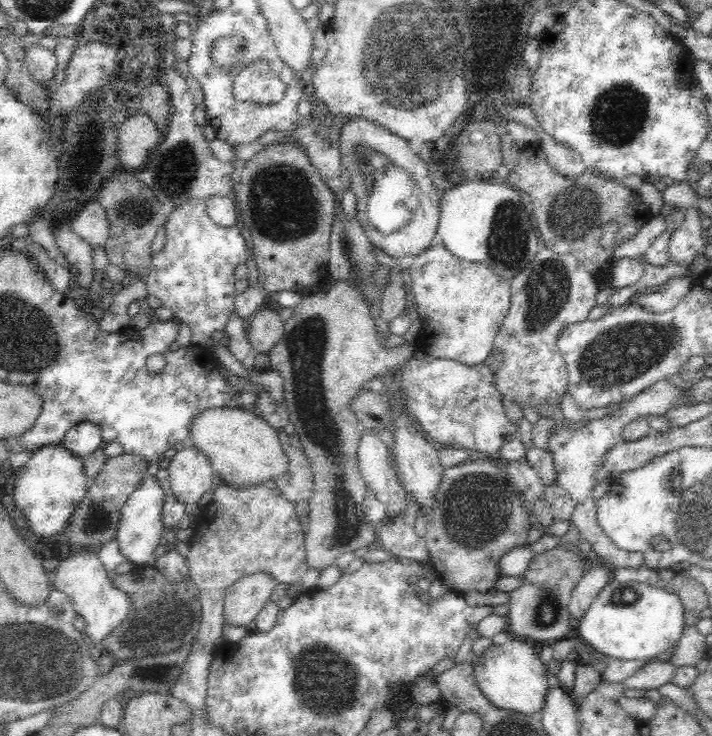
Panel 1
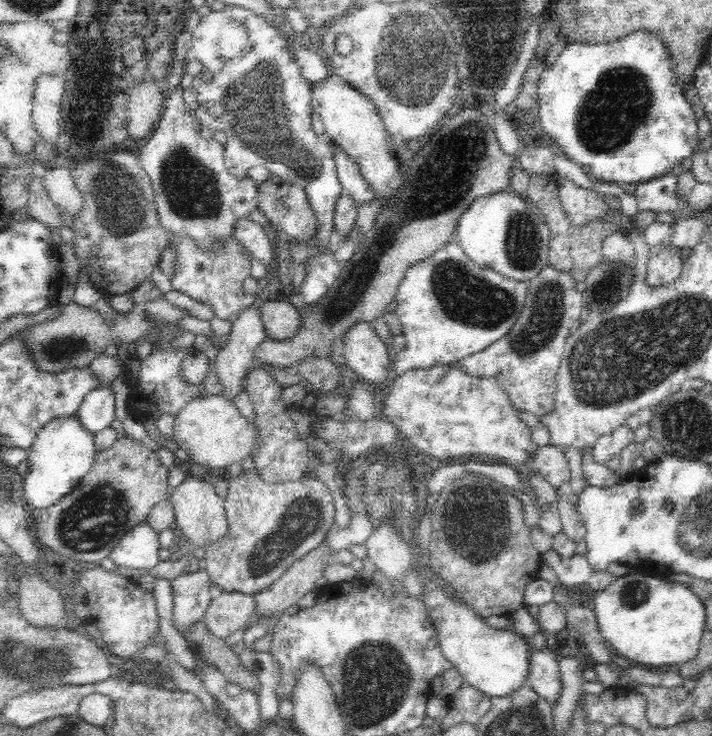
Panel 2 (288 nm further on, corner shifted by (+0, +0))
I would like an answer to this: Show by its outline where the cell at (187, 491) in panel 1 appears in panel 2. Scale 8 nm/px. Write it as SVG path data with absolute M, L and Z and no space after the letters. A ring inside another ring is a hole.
M188 474L188 478L176 490L170 492L170 502L174 504L176 528L180 528L182 534L184 534L182 540L188 540L190 546L196 548L198 554L202 554L208 544L214 544L228 534L224 500L216 494L214 486L208 484L206 480L196 478L194 474Z

